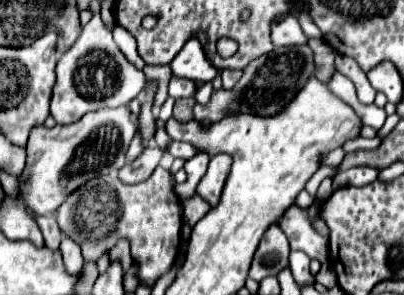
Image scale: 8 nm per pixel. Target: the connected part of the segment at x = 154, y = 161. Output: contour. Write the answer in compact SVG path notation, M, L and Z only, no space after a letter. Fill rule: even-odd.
M151 146L145 148L135 162L129 162L129 164L125 164L119 170L121 182L123 184L139 184L139 182L145 182L153 174L153 170L157 168L161 156L163 156L163 152L157 146L155 148L151 148Z

